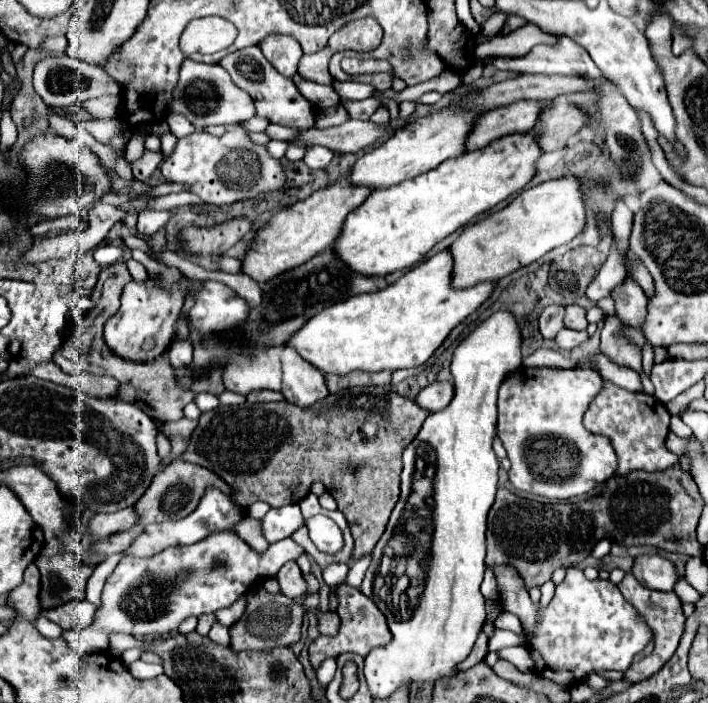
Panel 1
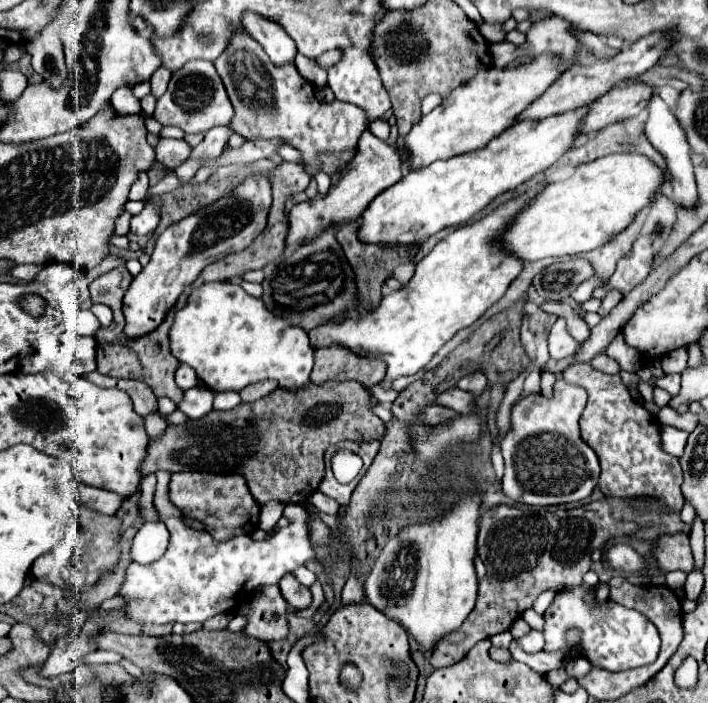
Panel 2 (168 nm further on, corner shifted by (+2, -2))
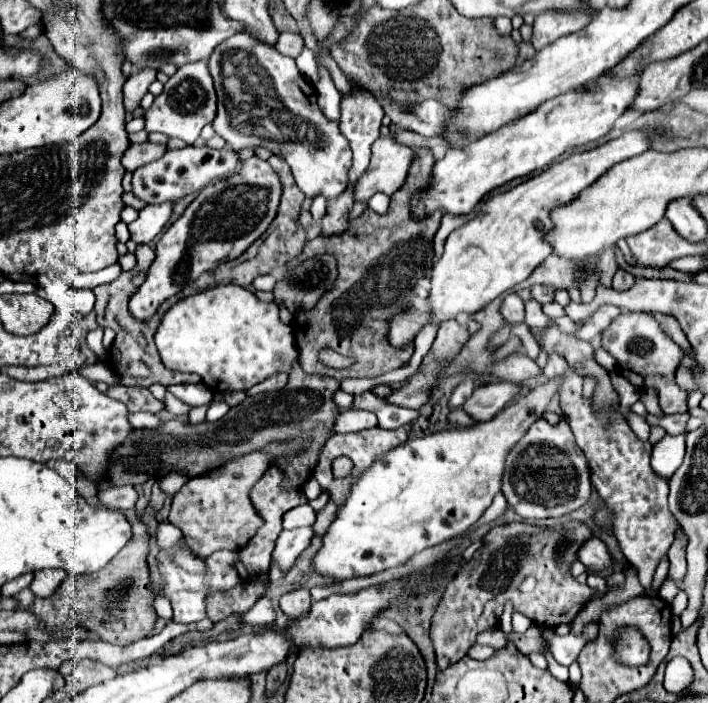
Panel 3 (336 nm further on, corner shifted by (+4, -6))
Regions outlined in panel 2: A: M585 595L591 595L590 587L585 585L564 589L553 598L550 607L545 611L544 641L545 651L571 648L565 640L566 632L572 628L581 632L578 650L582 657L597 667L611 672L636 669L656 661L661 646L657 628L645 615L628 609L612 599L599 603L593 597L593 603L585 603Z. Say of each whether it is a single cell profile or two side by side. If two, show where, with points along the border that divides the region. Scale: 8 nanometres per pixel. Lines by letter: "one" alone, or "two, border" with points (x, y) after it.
A: one

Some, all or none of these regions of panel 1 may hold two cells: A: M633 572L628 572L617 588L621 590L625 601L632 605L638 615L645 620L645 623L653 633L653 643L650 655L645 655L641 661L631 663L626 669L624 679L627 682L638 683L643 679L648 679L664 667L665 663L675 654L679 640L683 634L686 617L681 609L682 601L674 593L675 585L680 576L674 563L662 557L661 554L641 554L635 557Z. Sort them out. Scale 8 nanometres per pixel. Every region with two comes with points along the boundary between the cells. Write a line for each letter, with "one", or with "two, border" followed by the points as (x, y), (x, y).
A: two, border (633, 572), (633, 575), (646, 588), (673, 592)

